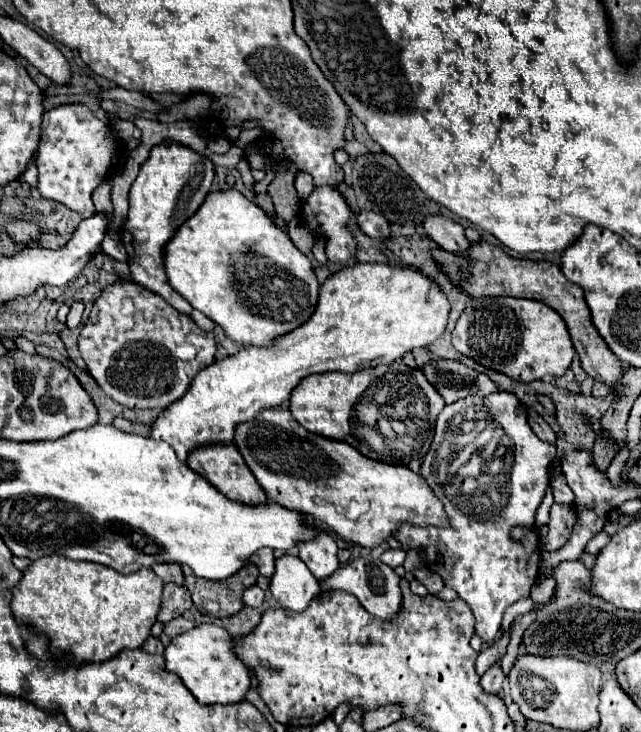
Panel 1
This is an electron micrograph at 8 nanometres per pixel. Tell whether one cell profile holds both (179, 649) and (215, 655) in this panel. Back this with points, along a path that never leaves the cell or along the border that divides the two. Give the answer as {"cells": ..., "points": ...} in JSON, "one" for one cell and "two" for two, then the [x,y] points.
{"cells":"one","points":[[215,654]]}

